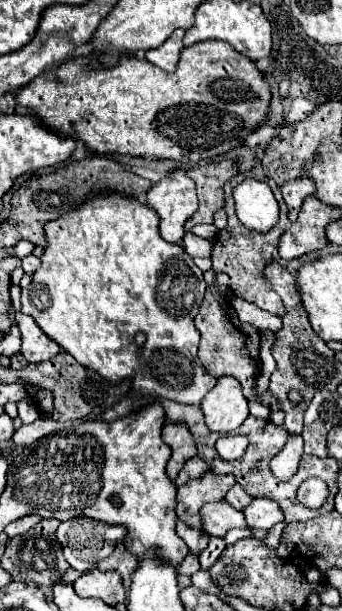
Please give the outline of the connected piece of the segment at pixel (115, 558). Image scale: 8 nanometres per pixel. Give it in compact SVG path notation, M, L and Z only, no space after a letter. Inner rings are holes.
M118 543L116 549L114 549L114 553L98 563L98 569L118 571L118 573L122 575L122 581L126 583L126 587L130 585L130 575L134 573L136 567L138 567L138 557L134 557L134 555L124 547L124 543Z

